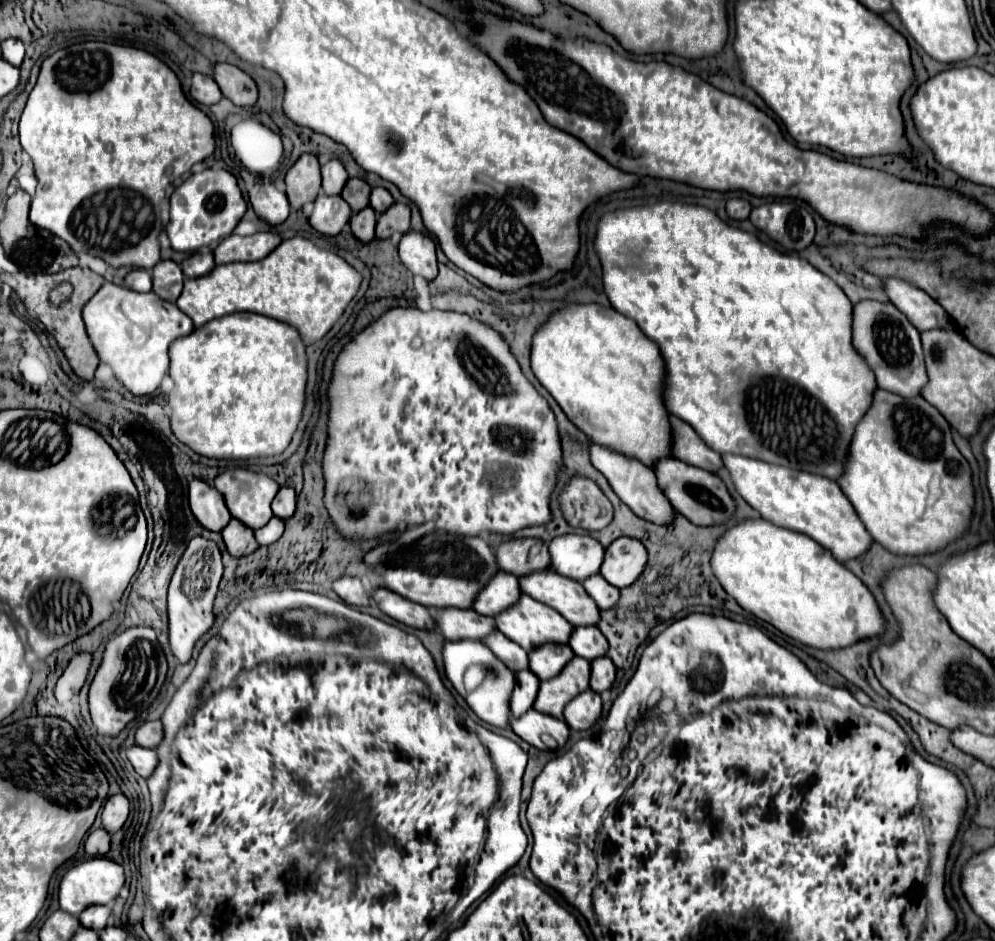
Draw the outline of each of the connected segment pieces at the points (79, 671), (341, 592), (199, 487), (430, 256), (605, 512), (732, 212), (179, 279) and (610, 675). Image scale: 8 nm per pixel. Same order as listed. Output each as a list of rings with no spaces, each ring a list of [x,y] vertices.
[[[80,652],[70,660],[70,664],[66,666],[64,674],[60,676],[60,680],[54,688],[58,702],[68,702],[72,696],[76,696],[80,692],[80,688],[86,682],[90,664],[92,664],[92,654],[90,652]]]
[[[344,578],[344,580],[336,580],[336,584],[332,584],[334,592],[352,606],[370,606],[372,598],[370,592],[362,586],[362,582],[358,578]]]
[[[202,480],[190,482],[190,510],[210,532],[222,532],[222,528],[232,520],[220,492]]]
[[[410,230],[400,240],[400,260],[402,264],[412,272],[424,276],[428,282],[432,282],[438,276],[438,262],[436,262],[436,244],[420,234]]]
[[[582,476],[570,480],[566,490],[560,494],[560,506],[570,526],[590,532],[606,528],[614,518],[610,500],[592,480]]]
[[[732,198],[726,204],[726,212],[732,220],[746,220],[750,216],[750,210],[752,210],[752,206],[742,198]]]
[[[162,260],[152,268],[152,292],[168,302],[176,302],[182,292],[184,274],[172,260]]]
[[[600,658],[592,662],[592,676],[590,676],[590,688],[594,692],[604,692],[614,684],[616,678],[616,666],[612,664],[610,658]]]

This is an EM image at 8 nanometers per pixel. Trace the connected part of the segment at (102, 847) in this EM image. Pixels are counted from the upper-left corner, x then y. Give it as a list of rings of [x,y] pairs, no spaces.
[[[104,828],[92,830],[84,842],[84,848],[90,856],[104,856],[110,850],[110,834]]]

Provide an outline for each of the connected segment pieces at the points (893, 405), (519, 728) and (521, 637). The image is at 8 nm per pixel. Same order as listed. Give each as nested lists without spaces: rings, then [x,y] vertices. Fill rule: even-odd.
[[[876,390],[872,408],[856,426],[848,464],[838,484],[872,538],[892,554],[936,554],[970,528],[974,510],[970,464],[954,446],[944,416],[922,396],[904,400]]]
[[[528,710],[528,714],[524,714],[522,718],[512,718],[510,726],[522,740],[526,740],[530,746],[538,750],[546,750],[544,742],[540,740],[540,734],[544,732],[554,736],[558,746],[564,746],[570,736],[570,726],[564,720],[558,720],[554,716],[544,716],[536,710]]]
[[[524,594],[516,606],[510,606],[508,610],[500,612],[494,620],[496,620],[498,630],[504,636],[508,636],[510,640],[514,640],[516,644],[520,644],[526,652],[532,652],[534,648],[548,644],[548,642],[550,644],[554,644],[554,642],[556,644],[568,644],[572,630],[574,630],[574,626],[568,624],[568,620],[564,620],[556,610],[552,610],[552,608],[548,608],[548,606],[544,606],[544,604],[532,600],[530,596],[524,596]]]

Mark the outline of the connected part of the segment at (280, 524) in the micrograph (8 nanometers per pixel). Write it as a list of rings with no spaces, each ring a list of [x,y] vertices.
[[[272,516],[270,522],[262,528],[258,528],[254,534],[256,534],[256,540],[260,544],[272,544],[284,534],[284,520],[278,518],[278,516]]]

